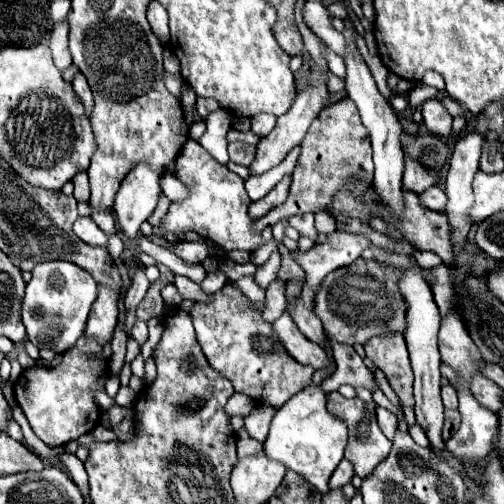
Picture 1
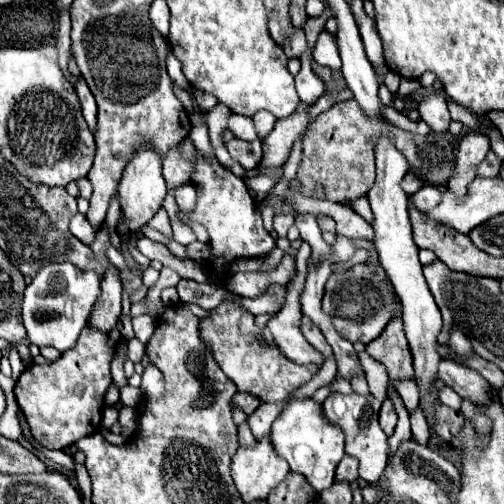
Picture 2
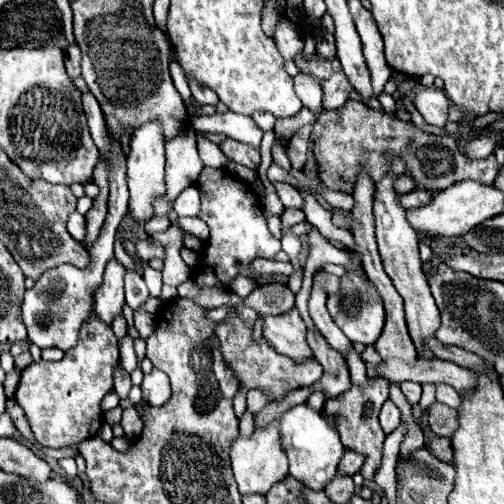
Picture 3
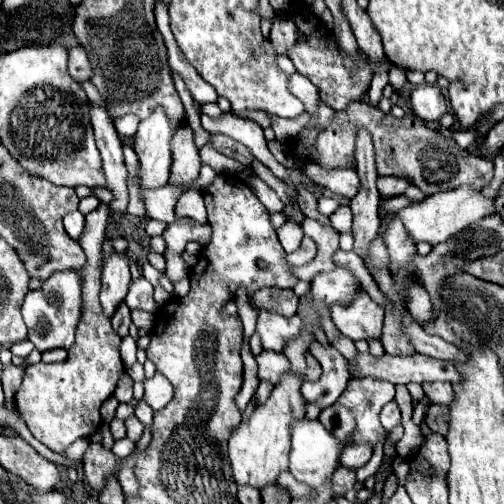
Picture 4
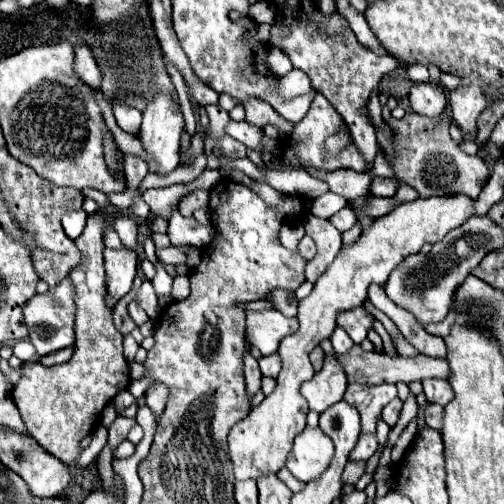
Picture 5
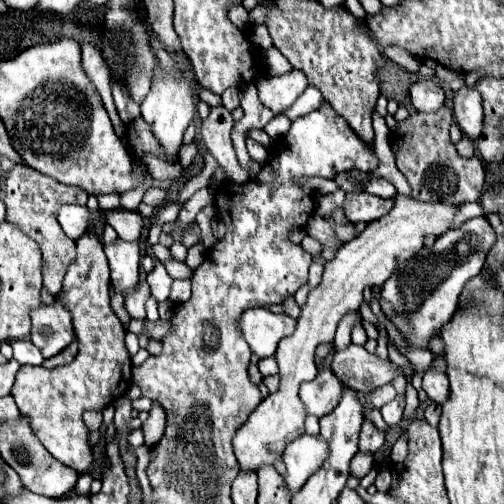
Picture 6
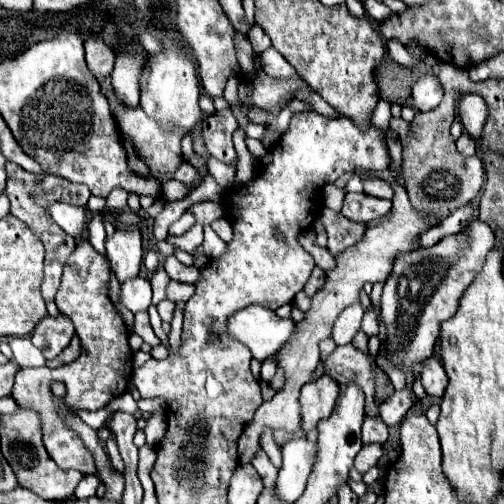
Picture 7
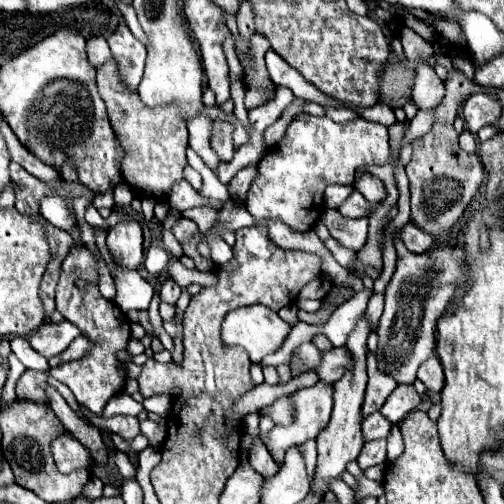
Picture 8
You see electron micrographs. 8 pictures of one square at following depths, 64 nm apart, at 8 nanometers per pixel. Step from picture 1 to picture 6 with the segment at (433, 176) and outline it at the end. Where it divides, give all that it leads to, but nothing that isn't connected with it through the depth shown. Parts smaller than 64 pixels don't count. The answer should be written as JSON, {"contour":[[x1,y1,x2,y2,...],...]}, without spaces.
{"contour":[[382,178,372,180,372,182,366,186,366,192,376,194,376,196,380,196,380,198,394,198,394,196,396,196,396,188,394,188,388,180,382,180]]}

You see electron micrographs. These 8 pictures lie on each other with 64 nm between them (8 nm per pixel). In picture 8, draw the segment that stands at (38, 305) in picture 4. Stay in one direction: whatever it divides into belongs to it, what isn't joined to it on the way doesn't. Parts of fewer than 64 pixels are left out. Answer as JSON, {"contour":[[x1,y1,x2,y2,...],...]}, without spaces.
{"contour":[[62,320,60,324,54,324,54,322,42,324,28,340,34,350,38,350,46,358,52,358,64,352,76,336,80,336,80,330,68,320]]}

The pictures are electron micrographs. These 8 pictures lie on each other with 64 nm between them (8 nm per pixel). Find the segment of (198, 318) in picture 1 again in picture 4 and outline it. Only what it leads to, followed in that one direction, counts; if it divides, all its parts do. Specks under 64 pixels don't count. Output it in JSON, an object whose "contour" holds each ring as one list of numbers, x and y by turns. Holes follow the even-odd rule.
{"contour":[[262,350,254,358,256,358,256,364,258,364,258,378,268,380,274,386,280,382,280,376,290,370,288,358,284,358,278,352,272,352,272,350],[310,354,306,356,306,364,308,364,308,370,304,372,304,380,306,382,312,382,312,380,318,380,320,378,320,374,322,374,322,368,320,368,320,364,318,364,318,360,316,358,312,358]]}

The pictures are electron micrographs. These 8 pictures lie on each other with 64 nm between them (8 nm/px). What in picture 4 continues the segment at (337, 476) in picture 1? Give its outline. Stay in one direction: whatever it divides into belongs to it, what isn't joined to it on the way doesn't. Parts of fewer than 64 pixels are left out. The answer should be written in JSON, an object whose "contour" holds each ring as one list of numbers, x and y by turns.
{"contour":[[350,444,348,448,342,450,342,456,340,456,340,466,344,468,350,468,350,470,358,470,360,466,364,466,372,456,372,448,368,448,368,444]]}

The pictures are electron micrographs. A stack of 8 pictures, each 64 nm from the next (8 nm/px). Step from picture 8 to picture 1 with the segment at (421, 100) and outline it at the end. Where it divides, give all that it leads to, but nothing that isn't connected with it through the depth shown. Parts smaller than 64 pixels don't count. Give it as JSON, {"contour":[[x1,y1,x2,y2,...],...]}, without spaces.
{"contour":[[430,98,422,104,422,118,424,118,426,128,434,136,450,136,452,116,448,114,448,110,442,106,442,102,438,98]]}

